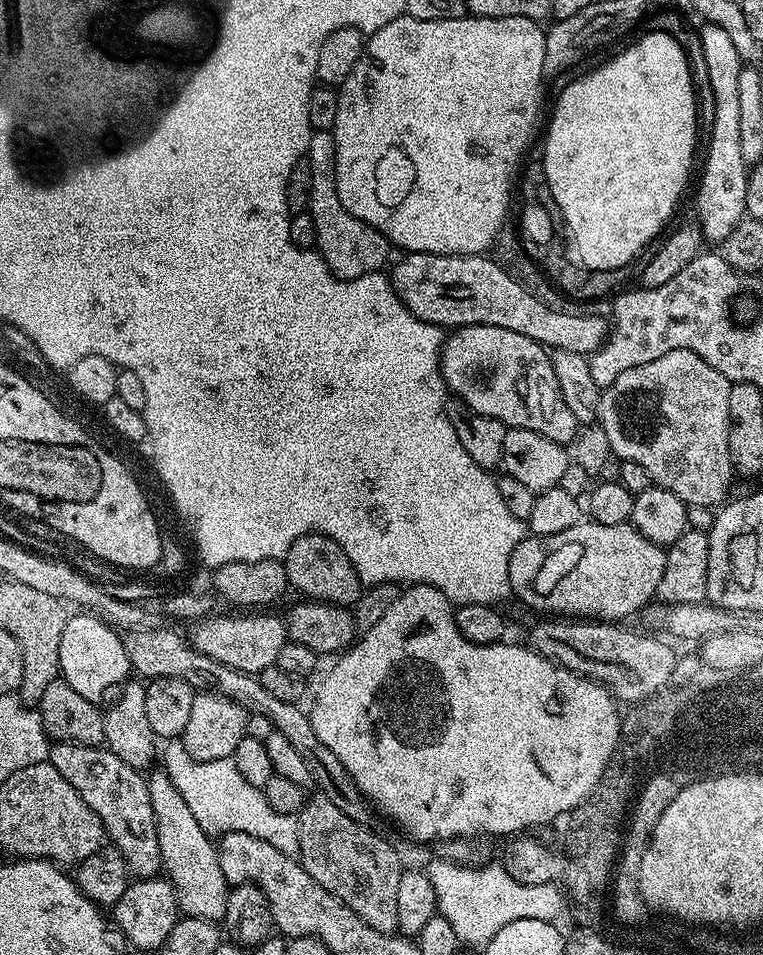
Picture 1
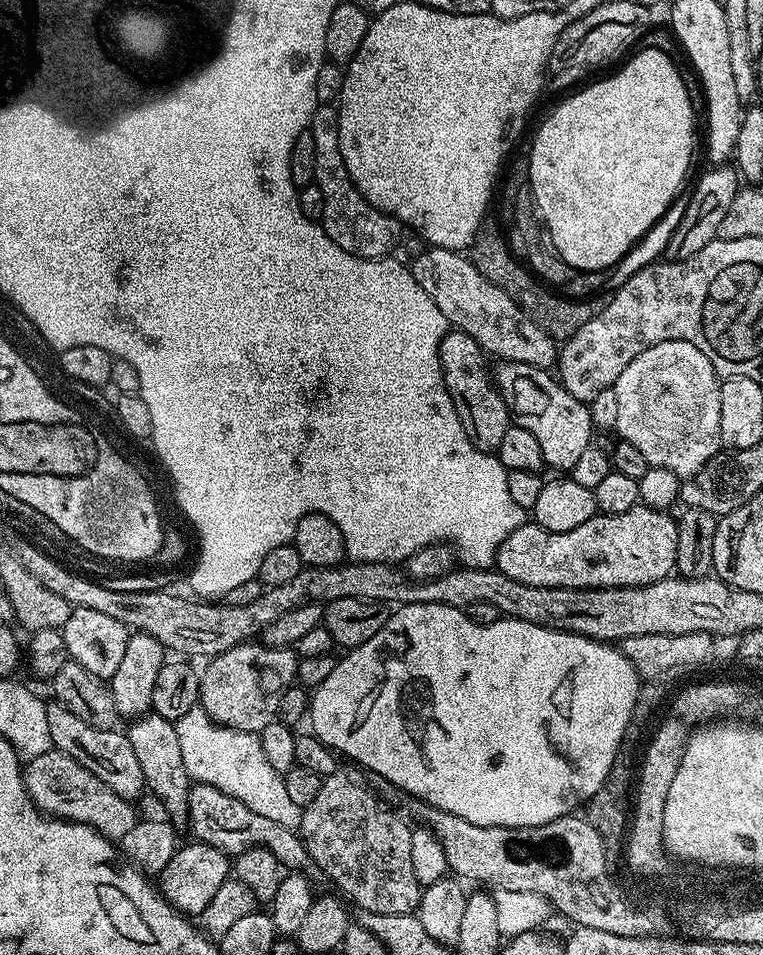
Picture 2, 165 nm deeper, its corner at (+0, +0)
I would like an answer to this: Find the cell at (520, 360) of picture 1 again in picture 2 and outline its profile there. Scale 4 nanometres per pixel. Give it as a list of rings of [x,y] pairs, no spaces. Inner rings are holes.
[[[508,360],[496,365],[494,383],[506,402],[515,427],[530,430],[530,434],[538,438],[544,463],[549,469],[574,467],[587,454],[594,433],[589,405],[567,392],[549,369]]]

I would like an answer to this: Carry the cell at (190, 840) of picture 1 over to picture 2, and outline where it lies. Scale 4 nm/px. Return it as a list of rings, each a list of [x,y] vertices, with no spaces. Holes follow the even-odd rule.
[[[154,711],[135,717],[132,724],[126,728],[126,735],[130,746],[134,746],[134,754],[138,763],[142,765],[142,774],[147,791],[153,792],[160,799],[160,804],[165,808],[167,819],[177,826],[188,823],[188,790],[190,777],[186,765],[182,762],[182,749],[178,743],[178,730],[175,723],[162,718]]]

